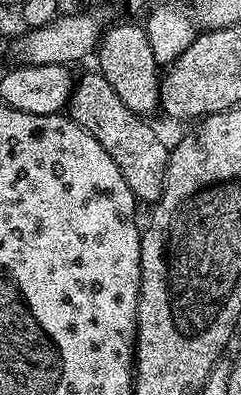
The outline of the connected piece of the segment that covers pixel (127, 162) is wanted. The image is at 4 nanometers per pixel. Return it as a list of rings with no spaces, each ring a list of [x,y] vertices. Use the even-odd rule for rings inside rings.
[[[98,71],[87,73],[76,80],[71,91],[71,100],[67,102],[66,112],[109,154],[109,159],[117,163],[125,183],[133,191],[136,202],[154,203],[163,197],[163,188],[167,182],[167,158],[169,145],[159,138],[159,133],[150,125],[150,120],[134,114],[121,103],[120,96],[113,91],[107,79]]]

